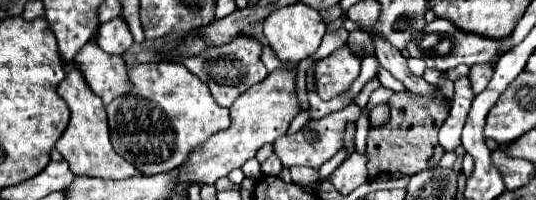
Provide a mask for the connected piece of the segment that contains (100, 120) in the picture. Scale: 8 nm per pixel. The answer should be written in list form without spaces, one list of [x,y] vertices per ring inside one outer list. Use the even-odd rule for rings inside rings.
[[[73,63],[65,79],[59,83],[57,93],[65,99],[65,103],[71,109],[71,121],[61,139],[57,141],[57,151],[65,157],[71,171],[75,175],[87,175],[87,177],[103,177],[103,179],[127,179],[137,175],[137,169],[127,163],[123,157],[119,157],[109,141],[109,127],[107,127],[107,115],[101,99],[87,87],[87,81],[79,67]]]

